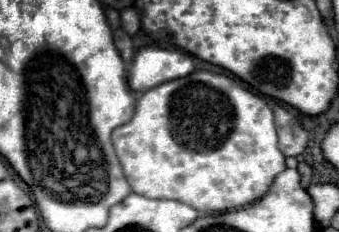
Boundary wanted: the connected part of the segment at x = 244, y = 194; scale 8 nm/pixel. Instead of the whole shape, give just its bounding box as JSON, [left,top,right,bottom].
[113,71,285,213]

